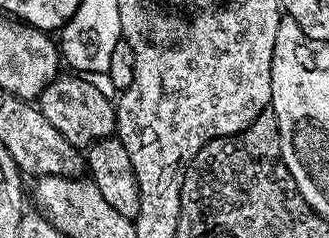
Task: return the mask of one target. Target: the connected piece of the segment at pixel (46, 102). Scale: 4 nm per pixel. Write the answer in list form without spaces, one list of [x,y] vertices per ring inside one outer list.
[[[62,73],[43,89],[40,109],[44,117],[76,148],[85,149],[90,144],[109,139],[116,131],[116,107],[110,99],[89,78],[78,73]]]

